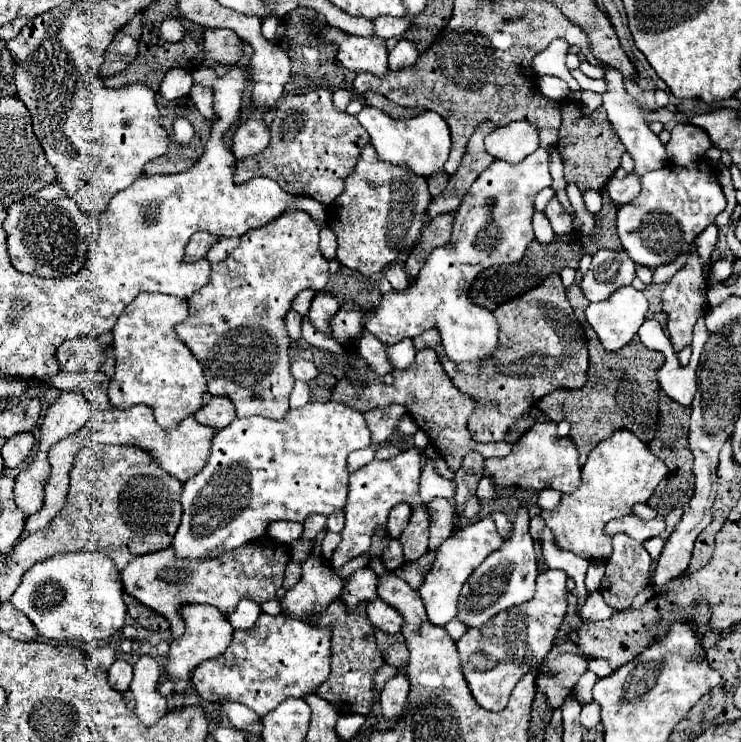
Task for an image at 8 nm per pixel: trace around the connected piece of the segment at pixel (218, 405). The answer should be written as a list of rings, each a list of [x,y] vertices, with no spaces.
[[[214,396],[202,410],[196,412],[196,420],[202,426],[210,426],[214,430],[220,430],[228,426],[236,418],[236,408],[228,398],[218,398]]]

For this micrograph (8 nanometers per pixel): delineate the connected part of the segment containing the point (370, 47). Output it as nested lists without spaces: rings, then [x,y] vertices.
[[[332,26],[324,28],[322,38],[328,42],[338,42],[338,62],[344,64],[346,70],[354,74],[370,72],[378,78],[384,78],[384,74],[388,74],[388,50],[384,38],[360,38]]]

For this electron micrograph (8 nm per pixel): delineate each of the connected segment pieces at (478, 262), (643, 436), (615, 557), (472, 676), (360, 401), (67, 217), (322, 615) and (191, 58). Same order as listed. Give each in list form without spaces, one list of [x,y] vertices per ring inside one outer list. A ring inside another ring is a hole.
[[[538,148],[518,164],[494,160],[464,196],[456,212],[452,240],[432,250],[412,286],[382,296],[380,304],[366,314],[364,328],[384,346],[392,346],[404,338],[416,338],[424,330],[436,328],[450,360],[470,362],[492,356],[498,344],[498,322],[490,310],[470,302],[470,286],[484,268],[512,264],[524,256],[528,244],[534,240],[534,196],[550,184],[550,162],[544,148]]]
[[[574,284],[566,290],[568,302],[574,308],[576,320],[582,324],[588,340],[588,350],[590,350],[590,364],[588,364],[588,382],[584,390],[576,392],[566,392],[566,390],[556,390],[550,392],[548,396],[538,400],[538,408],[552,420],[568,420],[572,424],[572,442],[578,448],[578,462],[584,466],[588,454],[598,446],[602,440],[606,440],[612,432],[616,430],[628,430],[636,434],[642,442],[650,442],[656,432],[656,422],[658,422],[658,382],[656,382],[656,372],[658,368],[664,366],[666,358],[658,350],[646,348],[640,338],[634,338],[632,344],[624,346],[618,352],[606,352],[600,346],[600,340],[596,332],[588,326],[584,310],[586,310],[586,296],[582,290]]]
[[[616,534],[614,536],[614,552],[606,562],[606,574],[604,574],[604,580],[600,586],[600,594],[604,596],[604,602],[610,608],[614,608],[616,612],[628,610],[632,606],[634,596],[648,586],[650,574],[652,574],[652,558],[646,552],[646,548],[626,534]]]
[[[546,570],[536,580],[534,600],[514,606],[504,614],[498,614],[488,626],[468,628],[468,632],[456,642],[462,658],[462,672],[472,690],[476,702],[490,710],[503,710],[518,680],[542,666],[546,654],[554,646],[556,632],[566,616],[566,574],[562,570]]]
[[[426,348],[420,350],[416,354],[416,360],[410,368],[406,370],[394,370],[394,384],[386,386],[382,382],[374,382],[370,386],[364,388],[356,388],[352,386],[348,380],[338,380],[338,384],[332,390],[332,400],[340,402],[344,406],[350,406],[352,410],[358,412],[368,412],[374,408],[384,408],[390,404],[402,404],[408,408],[408,414],[416,420],[418,428],[424,430],[430,436],[430,444],[442,454],[442,458],[446,460],[450,470],[458,470],[462,458],[470,452],[476,450],[480,452],[484,458],[494,458],[494,456],[508,456],[512,446],[510,444],[480,444],[474,442],[466,422],[468,422],[468,414],[474,412],[476,402],[470,396],[464,396],[452,382],[450,378],[444,374],[444,368],[436,356],[434,350]]]
[[[30,196],[18,200],[8,208],[8,218],[4,220],[10,262],[18,272],[36,274],[42,278],[62,278],[76,274],[86,262],[84,246],[96,228],[98,220],[92,216],[88,218],[88,214],[76,208],[76,202],[70,198],[40,200]]]
[[[334,598],[324,610],[312,612],[308,618],[316,628],[330,626],[332,628],[332,670],[330,676],[320,684],[320,690],[316,694],[324,698],[326,702],[334,704],[338,714],[370,714],[370,706],[374,704],[372,694],[372,680],[376,670],[384,664],[382,654],[374,640],[374,626],[366,616],[366,606],[362,604],[358,610],[348,614],[344,610],[344,602],[340,598]]]
[[[150,16],[148,20],[144,20],[144,34],[140,38],[140,54],[136,58],[136,62],[132,62],[122,74],[118,76],[112,76],[110,80],[104,80],[106,86],[110,88],[120,88],[120,86],[128,86],[128,84],[134,84],[134,82],[142,82],[146,84],[148,88],[152,88],[154,92],[158,92],[160,88],[160,82],[164,80],[168,68],[186,68],[188,72],[194,72],[202,66],[202,60],[204,60],[204,28],[202,26],[196,26],[188,20],[182,20],[182,26],[186,28],[186,36],[178,42],[166,42],[160,32],[158,32],[158,24],[154,22],[160,22],[162,18],[156,18],[156,16]]]

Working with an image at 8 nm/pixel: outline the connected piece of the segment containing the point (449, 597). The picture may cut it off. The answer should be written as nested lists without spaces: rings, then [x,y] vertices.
[[[490,516],[456,530],[444,544],[438,546],[436,560],[434,560],[430,571],[425,576],[423,585],[419,589],[428,620],[434,626],[444,626],[446,622],[450,622],[456,616],[458,596],[460,596],[462,584],[476,570],[476,566],[480,566],[482,560],[500,546],[502,546],[502,536],[498,534],[496,524]]]

